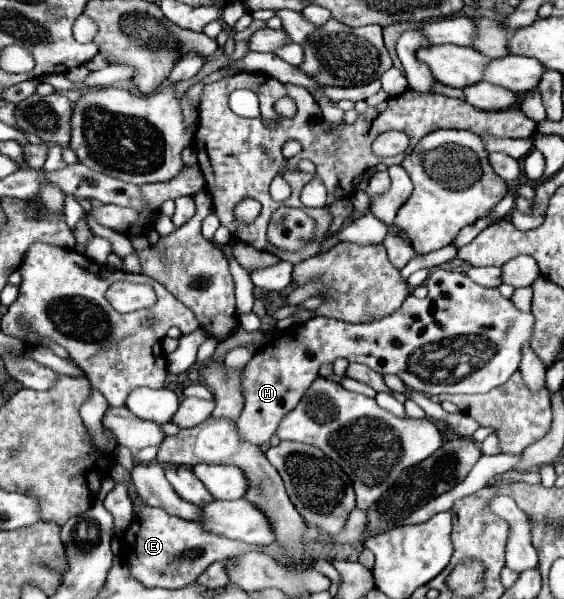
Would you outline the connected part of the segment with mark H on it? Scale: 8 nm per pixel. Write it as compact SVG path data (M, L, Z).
M435 269L425 281L429 295L417 299L409 295L403 305L391 315L369 321L369 323L345 323L339 319L329 319L315 315L307 323L293 325L291 329L275 335L267 345L263 345L253 359L243 369L243 395L245 407L237 419L239 433L245 441L263 445L277 431L281 419L295 409L309 385L319 377L319 369L325 363L335 363L335 359L347 359L351 363L363 363L381 375L397 375L409 389L423 395L437 397L441 393L487 393L503 385L519 367L519 349L531 339L531 313L519 313L509 299L505 299L499 289L483 289L475 285L465 273Z

